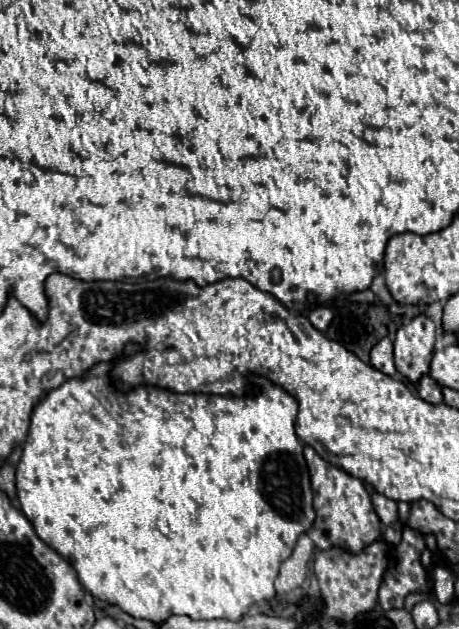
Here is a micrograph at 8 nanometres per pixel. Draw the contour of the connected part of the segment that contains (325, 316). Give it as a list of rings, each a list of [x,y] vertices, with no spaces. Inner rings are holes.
[[[319,305],[315,307],[311,313],[309,313],[309,321],[319,329],[319,331],[325,331],[329,327],[333,319],[333,311],[327,307],[327,305]]]

